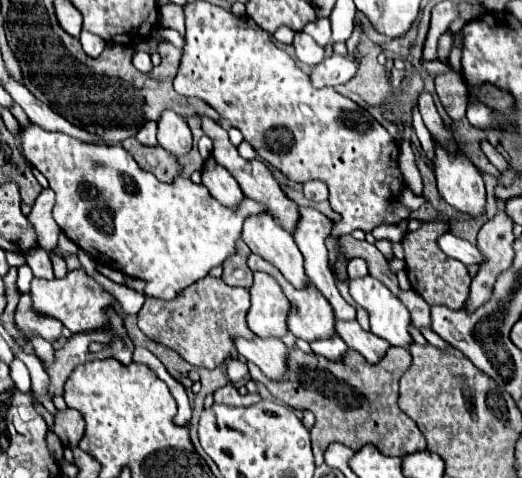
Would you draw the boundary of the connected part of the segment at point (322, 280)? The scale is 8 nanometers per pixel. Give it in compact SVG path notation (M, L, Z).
M300 207L300 223L296 225L296 231L292 233L292 237L294 237L294 243L300 247L300 253L304 255L304 271L306 271L308 279L310 279L310 281L322 291L322 295L330 301L336 319L352 321L352 319L356 319L356 309L342 299L342 295L340 295L340 291L338 291L338 287L336 287L336 283L334 283L334 275L332 275L332 271L330 271L330 267L328 267L328 249L326 249L324 241L326 241L326 237L330 235L330 231L332 231L332 223L330 223L330 219L328 219L326 215L322 215L322 213L316 211L316 209L310 209L310 207Z

